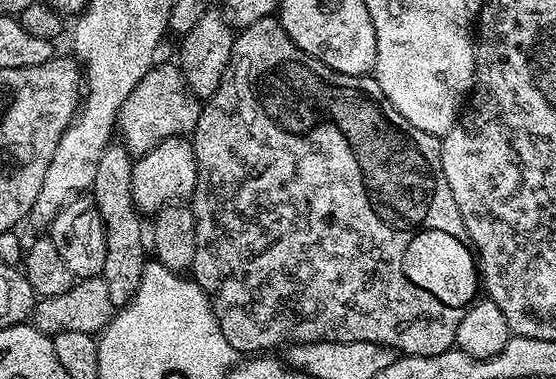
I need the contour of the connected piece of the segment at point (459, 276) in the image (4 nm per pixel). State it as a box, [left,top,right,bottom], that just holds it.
[189,17,481,355]

